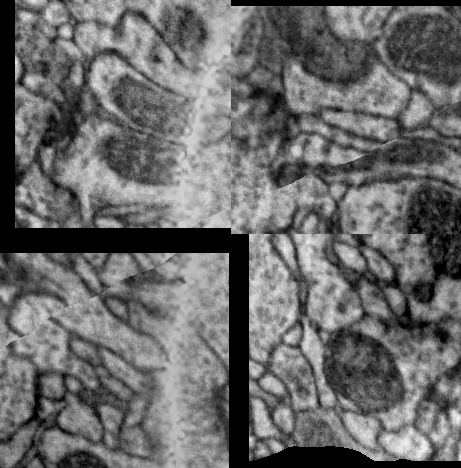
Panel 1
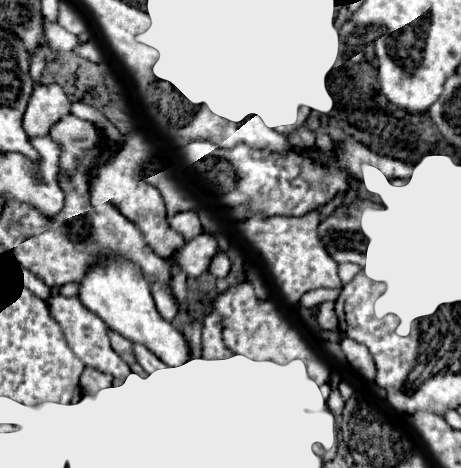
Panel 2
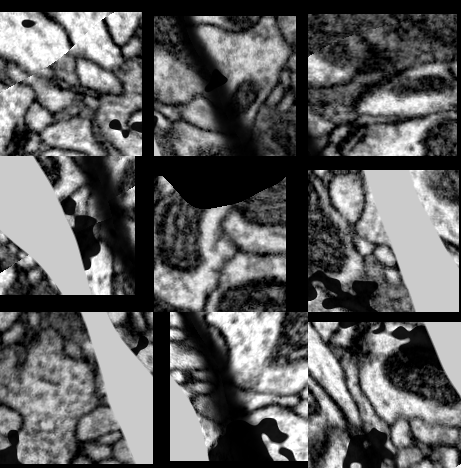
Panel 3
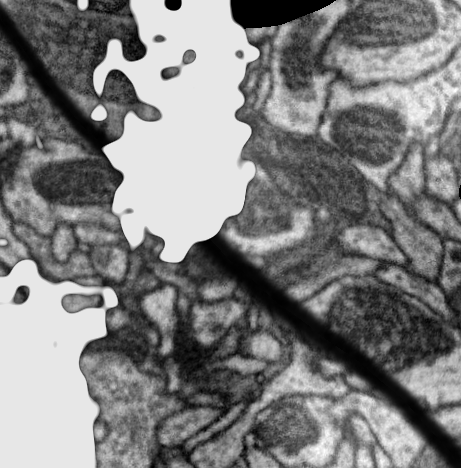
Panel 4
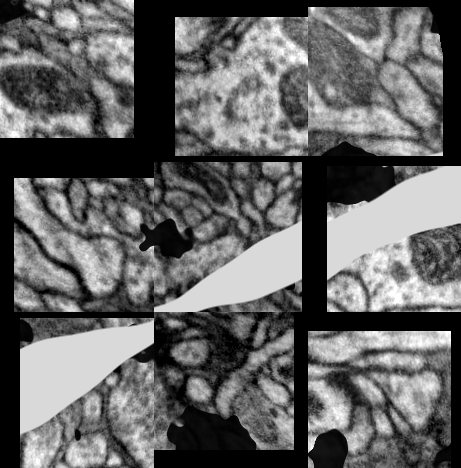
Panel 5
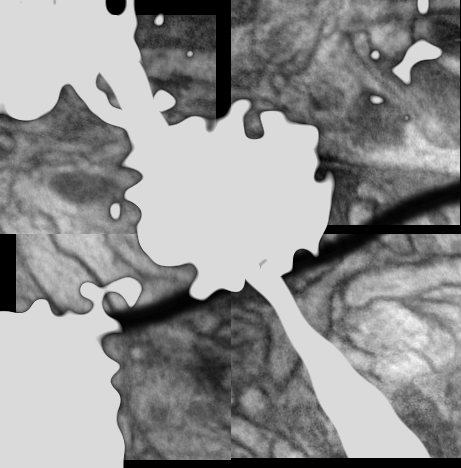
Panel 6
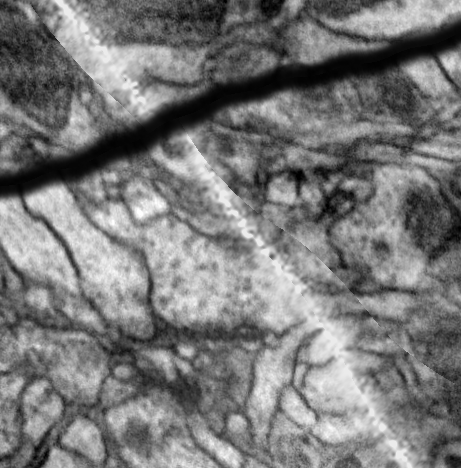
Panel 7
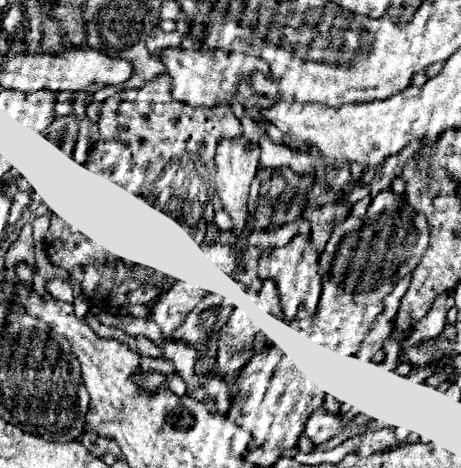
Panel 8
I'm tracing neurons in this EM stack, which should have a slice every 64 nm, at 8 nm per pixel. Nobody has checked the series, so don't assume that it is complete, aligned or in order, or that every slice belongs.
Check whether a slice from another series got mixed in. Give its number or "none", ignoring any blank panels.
8

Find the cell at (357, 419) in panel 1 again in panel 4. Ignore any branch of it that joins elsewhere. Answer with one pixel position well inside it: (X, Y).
(267, 467)

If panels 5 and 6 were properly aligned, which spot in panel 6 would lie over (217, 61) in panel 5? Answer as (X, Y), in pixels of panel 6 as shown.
(283, 81)

